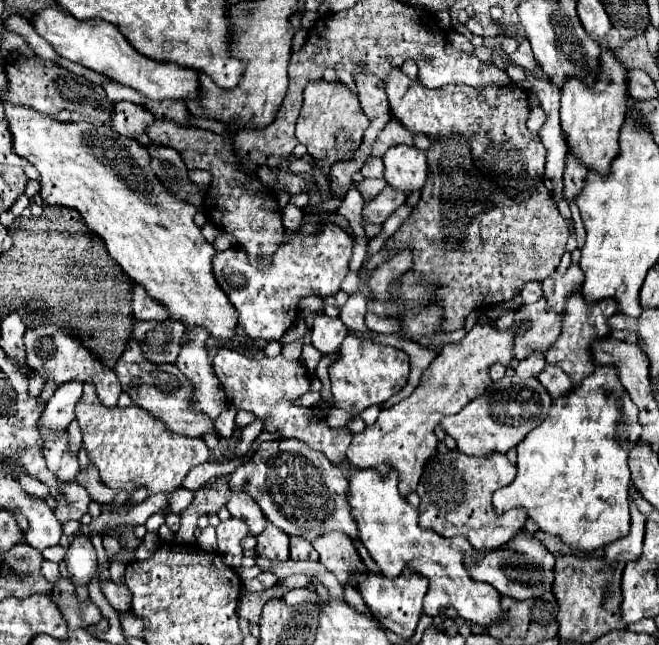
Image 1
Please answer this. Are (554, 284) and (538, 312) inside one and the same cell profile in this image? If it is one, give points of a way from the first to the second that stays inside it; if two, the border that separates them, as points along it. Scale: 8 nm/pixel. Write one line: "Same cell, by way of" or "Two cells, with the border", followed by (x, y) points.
Two cells, with the border (544, 296), (547, 300), (549, 309), (552, 309), (555, 313), (557, 313), (558, 316), (560, 316), (560, 318), (562, 318)

